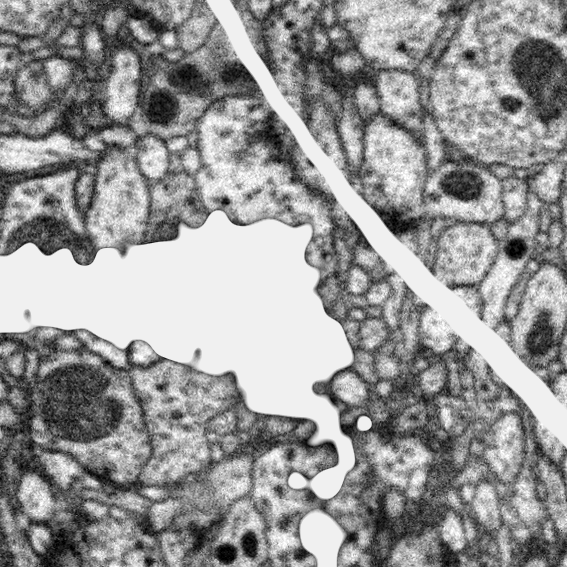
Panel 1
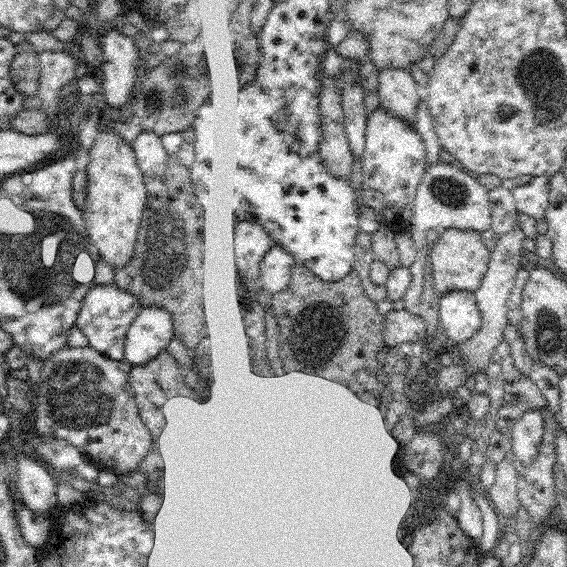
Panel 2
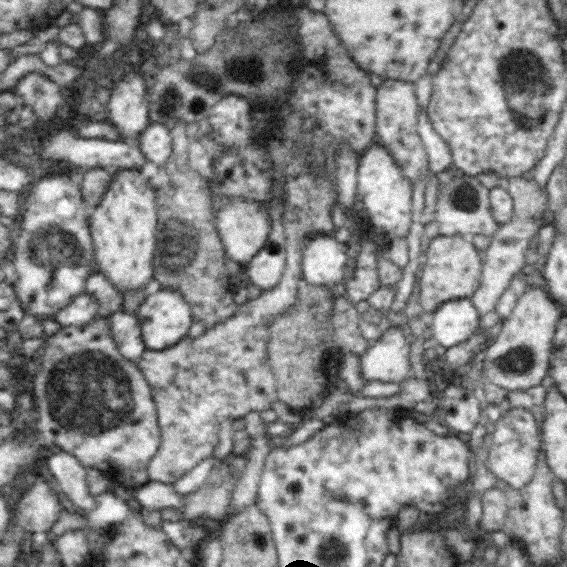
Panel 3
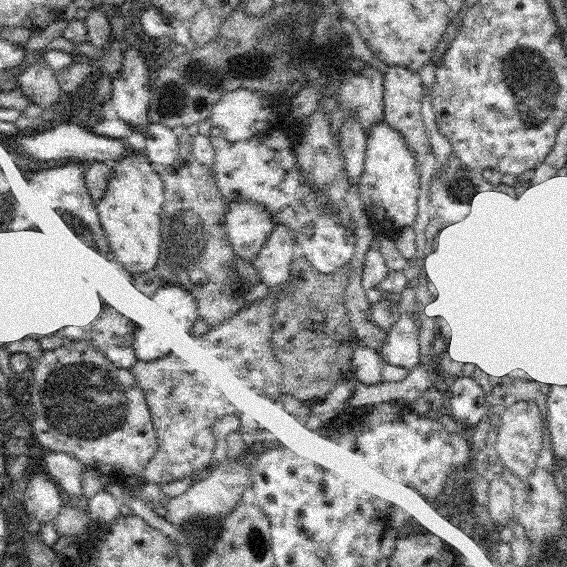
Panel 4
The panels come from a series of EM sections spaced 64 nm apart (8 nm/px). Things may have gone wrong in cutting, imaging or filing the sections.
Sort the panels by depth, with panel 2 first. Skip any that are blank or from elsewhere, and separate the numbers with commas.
2, 1, 4, 3

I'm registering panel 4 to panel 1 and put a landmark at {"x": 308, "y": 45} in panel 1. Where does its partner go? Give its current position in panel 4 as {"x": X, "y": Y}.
{"x": 314, "y": 37}

